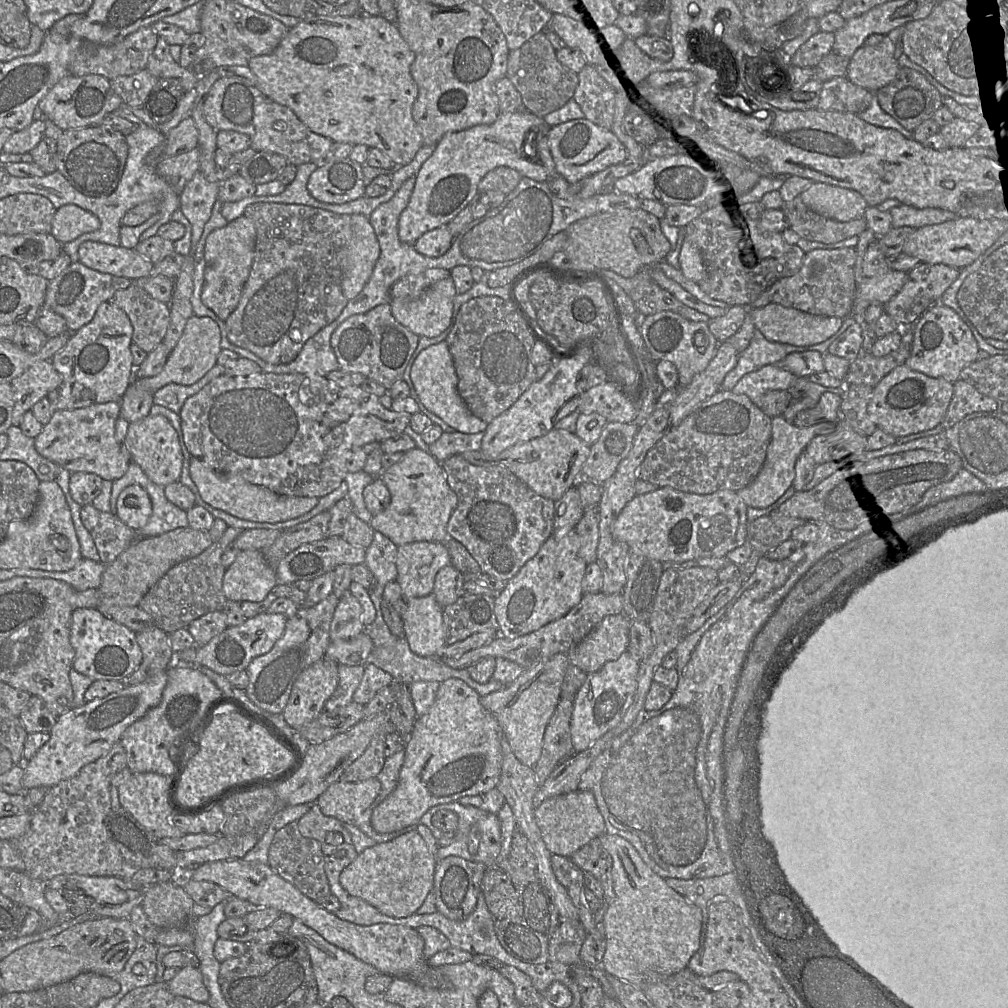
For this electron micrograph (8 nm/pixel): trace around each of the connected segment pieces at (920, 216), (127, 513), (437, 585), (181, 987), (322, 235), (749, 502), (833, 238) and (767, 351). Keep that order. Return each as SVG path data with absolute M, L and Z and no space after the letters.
M901 204L890 211L892 228L912 227L919 229L927 225L941 224L953 220L957 215L939 208L916 208Z
M138 484L127 486L116 501L117 517L135 531L144 527L152 514L147 491Z
M452 564L440 569L435 577L432 594L444 609L453 604L463 594L465 575Z
M185 966L179 969L176 976L168 983L169 991L196 1002L207 1003L209 992L203 984L202 974L198 967Z
M260 202L248 205L243 216L249 218L256 228L256 242L254 257L250 273L243 287L240 301L235 310L225 320L226 334L229 341L240 348L246 349L260 359L273 365L288 364L292 362L302 350L305 342L319 332L323 327L336 320L346 306L348 299L342 292L342 273L336 264L336 253L332 243L332 234L341 230L343 219L340 214L301 204L283 204L272 202Z
M784 416L772 418L772 437L768 445L765 462L757 477L745 488L737 491L748 507L767 508L775 503L792 486L795 478L795 464L808 445L815 441L826 429L826 423L808 428L799 428Z
M800 196L784 202L782 210L789 219L790 228L800 238L824 244L836 243L859 236L868 228L865 217L848 222L840 222L827 218L811 210L804 204Z
M755 329L748 347L739 354L737 364L724 378L720 390L731 391L744 375L766 365L780 365L785 356L799 353L799 348L802 349L772 342L760 330Z

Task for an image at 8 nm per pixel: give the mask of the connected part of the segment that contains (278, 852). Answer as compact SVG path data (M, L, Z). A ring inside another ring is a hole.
M298 821L288 823L275 834L268 852L268 864L314 901L331 894L321 845L316 839L302 836Z

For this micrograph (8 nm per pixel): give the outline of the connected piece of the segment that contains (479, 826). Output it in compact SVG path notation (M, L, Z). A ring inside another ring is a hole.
M459 801L433 806L423 814L420 823L428 827L437 840L440 839L443 834L441 830L439 831L439 829L433 825L432 817L442 810L454 811L459 817L459 822L457 829L454 831L455 836L453 837L453 842L445 847L440 847L437 850L436 858L442 860L449 856L459 856L465 860L481 862L488 867L493 867L502 847L501 827L497 814L483 811L471 805L462 805ZM473 828L479 834L479 844L475 853L469 851L469 835Z

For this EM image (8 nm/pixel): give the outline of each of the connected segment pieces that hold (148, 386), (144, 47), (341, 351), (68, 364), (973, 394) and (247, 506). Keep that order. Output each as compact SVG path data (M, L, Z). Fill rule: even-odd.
M193 315L188 319L183 333L171 351L162 371L154 377L135 379L134 384L153 394L170 383L190 386L199 381L217 364L221 350L221 332L217 323L209 317Z
M144 26L111 45L83 41L73 53L73 58L68 65L69 74L74 76L96 74L102 75L108 80L135 74L147 67L148 60L158 42L158 37L152 26Z
M390 303L348 317L331 336L331 347L337 357L340 370L360 373L383 385L387 392L403 379L405 368L416 350L419 336L401 325L392 315Z
M101 303L92 320L72 333L67 344L52 358L55 369L62 376L62 384L59 390L59 397L54 405L54 410L72 410L84 408L92 404L120 401L134 380L134 364L130 350L133 336L133 327L127 314L119 307L109 303Z
M958 379L954 382L954 394L941 422L943 431L971 413L996 411L999 405L996 399L979 392L972 384Z
M193 456L189 459L189 473L201 498L207 504L234 517L253 522L278 523L291 520L308 513L319 501L317 497L278 495L265 487L247 482L240 475L214 472Z

